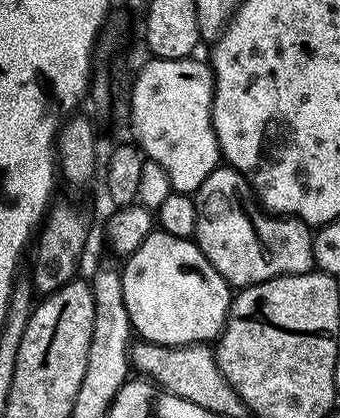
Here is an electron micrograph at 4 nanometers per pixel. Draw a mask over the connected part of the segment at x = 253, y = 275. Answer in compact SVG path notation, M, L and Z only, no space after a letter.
M221 165L206 177L202 189L196 192L198 223L194 241L202 249L206 261L222 273L233 289L257 287L287 275L313 274L316 266L313 228L307 227L301 219L277 217L263 209L257 210L255 227L240 192L240 186L243 188L245 183L244 176L233 167Z

